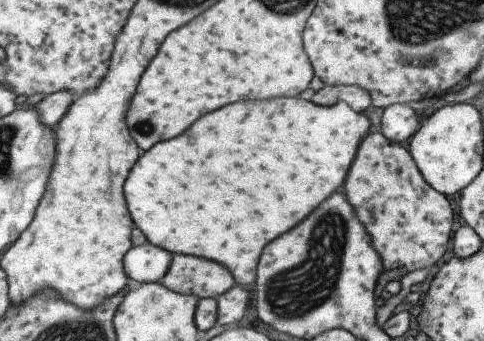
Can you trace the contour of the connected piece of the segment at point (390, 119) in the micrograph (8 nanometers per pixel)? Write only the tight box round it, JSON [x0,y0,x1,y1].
[380,104,418,144]

